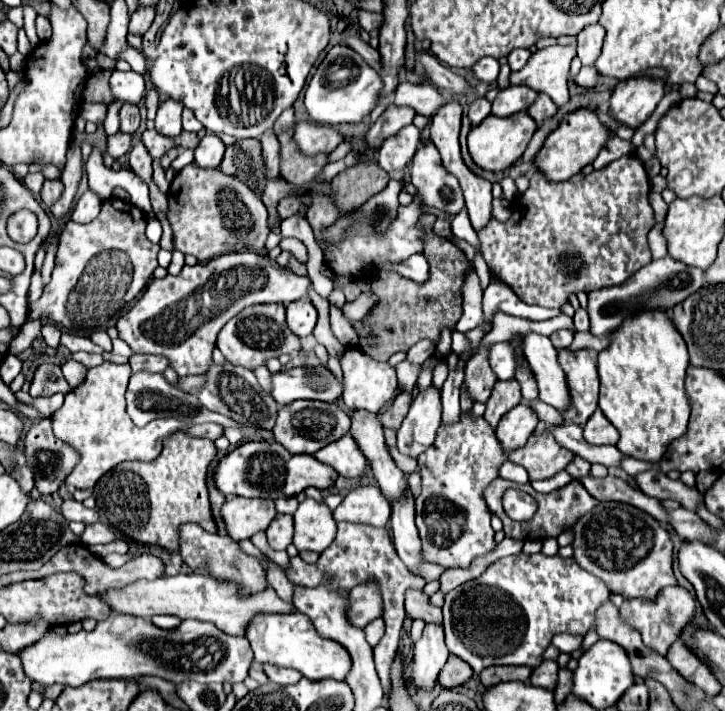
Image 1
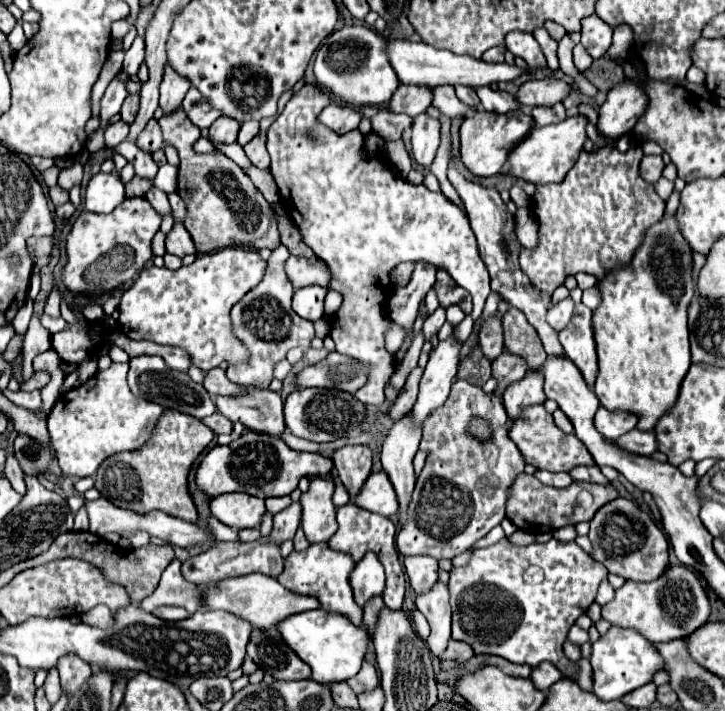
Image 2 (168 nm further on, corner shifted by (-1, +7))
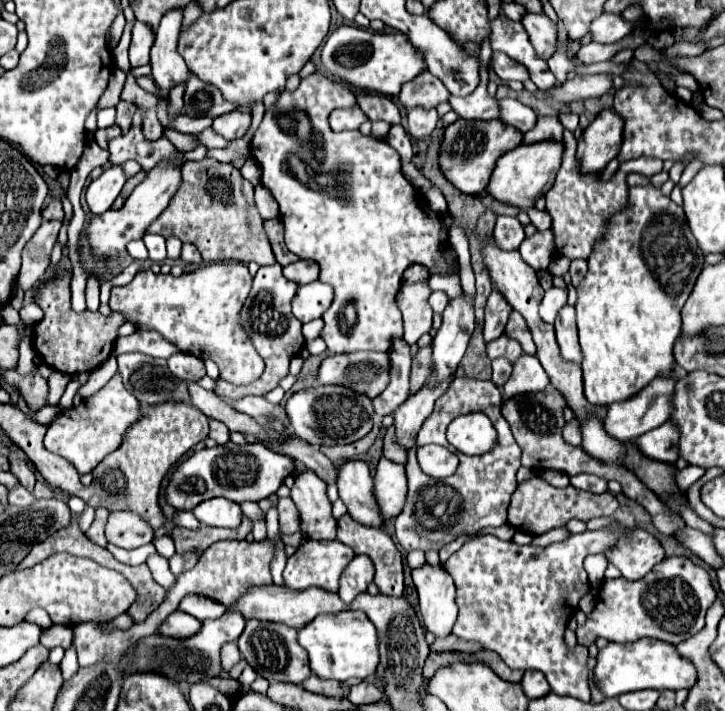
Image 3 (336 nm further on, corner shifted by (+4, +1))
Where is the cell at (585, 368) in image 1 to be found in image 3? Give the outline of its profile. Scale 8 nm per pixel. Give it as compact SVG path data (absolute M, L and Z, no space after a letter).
M565 305L561 313L557 313L555 321L555 333L557 333L557 343L561 347L561 355L567 361L581 363L581 349L577 341L577 321L575 321L575 309L571 305Z

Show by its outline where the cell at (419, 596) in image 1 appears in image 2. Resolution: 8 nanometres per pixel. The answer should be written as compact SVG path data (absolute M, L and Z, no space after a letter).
M406 557L406 575L416 595L426 593L438 581L438 561L430 557Z

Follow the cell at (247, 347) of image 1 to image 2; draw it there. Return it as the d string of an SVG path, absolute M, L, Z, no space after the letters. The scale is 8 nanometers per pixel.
M280 245L272 251L268 259L268 269L258 287L248 291L234 307L232 307L232 331L234 335L246 345L248 359L242 363L228 365L226 375L236 385L254 385L254 387L268 387L272 381L274 365L286 357L292 347L310 347L314 339L314 325L302 317L298 317L292 307L290 299L294 295L292 283L286 279L284 261L290 257L288 249Z

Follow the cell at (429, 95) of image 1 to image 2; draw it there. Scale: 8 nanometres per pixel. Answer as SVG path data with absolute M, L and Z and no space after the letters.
M438 85L432 89L432 107L440 109L442 115L446 117L456 117L456 115L464 115L466 111L470 111L464 103L458 101L456 93L454 93L454 87L450 85Z

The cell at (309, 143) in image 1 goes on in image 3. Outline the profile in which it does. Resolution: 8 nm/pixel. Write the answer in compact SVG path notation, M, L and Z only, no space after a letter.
M349 107L349 109L335 109L329 117L331 129L333 131L345 131L345 129L359 129L361 123L365 123L367 117L361 113L359 107Z

